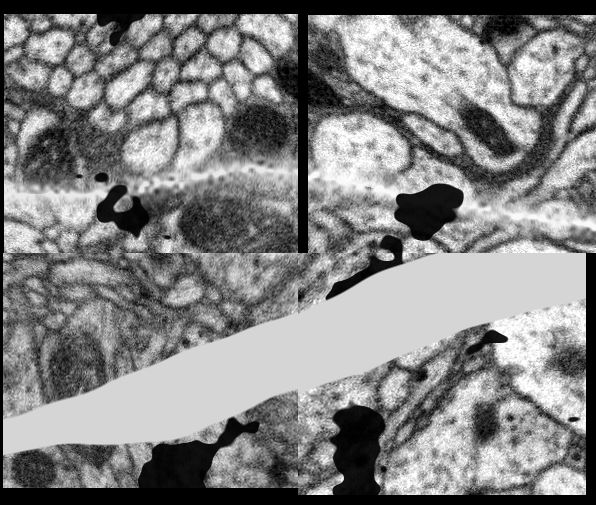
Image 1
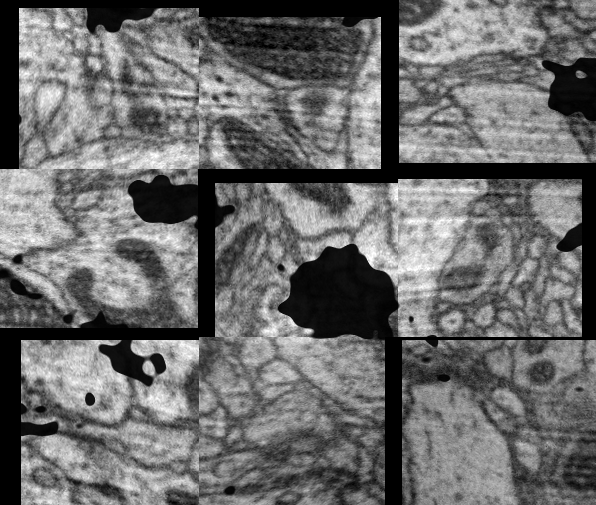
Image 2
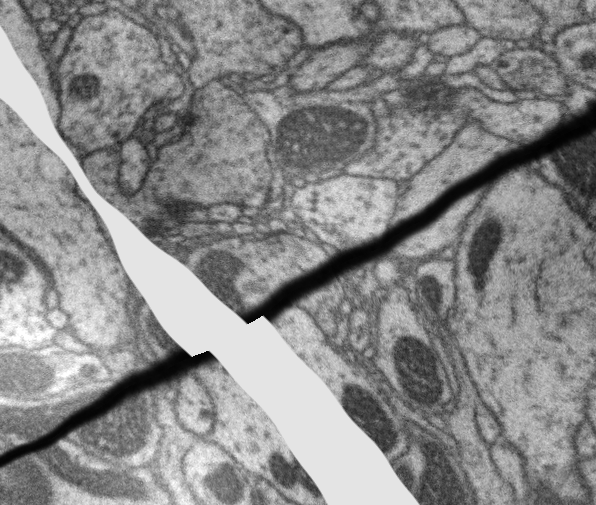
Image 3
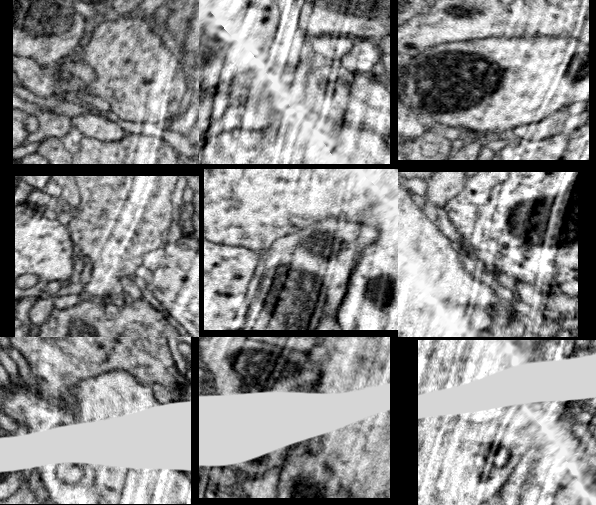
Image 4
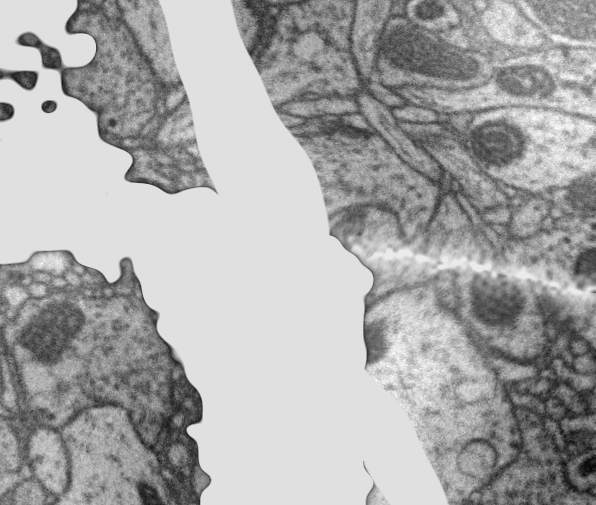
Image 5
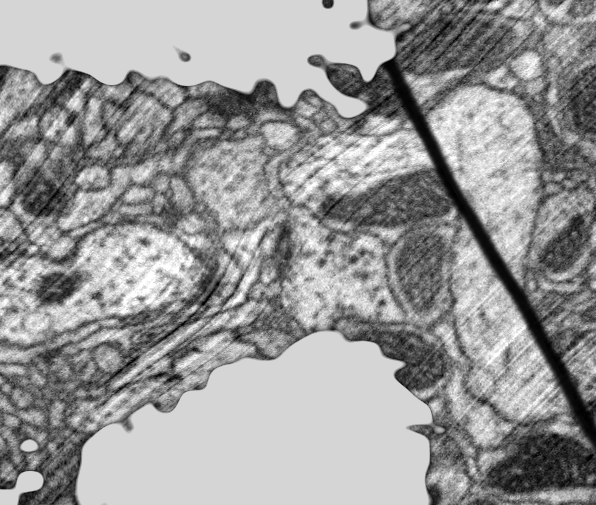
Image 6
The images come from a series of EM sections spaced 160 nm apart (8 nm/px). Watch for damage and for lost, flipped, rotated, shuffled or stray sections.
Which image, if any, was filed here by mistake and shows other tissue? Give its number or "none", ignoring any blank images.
1

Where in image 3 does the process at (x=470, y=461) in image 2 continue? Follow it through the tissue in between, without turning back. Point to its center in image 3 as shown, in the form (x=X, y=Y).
(x=525, y=289)

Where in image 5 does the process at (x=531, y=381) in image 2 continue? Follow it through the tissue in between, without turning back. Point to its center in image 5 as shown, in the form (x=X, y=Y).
(x=506, y=24)

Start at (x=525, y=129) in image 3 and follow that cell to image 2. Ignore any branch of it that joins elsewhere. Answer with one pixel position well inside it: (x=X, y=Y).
(x=287, y=35)

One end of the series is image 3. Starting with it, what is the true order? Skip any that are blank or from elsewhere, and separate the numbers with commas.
3, 5, 4, 6, 2

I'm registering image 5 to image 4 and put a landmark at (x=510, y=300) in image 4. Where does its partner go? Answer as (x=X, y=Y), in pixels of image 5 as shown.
(x=571, y=353)

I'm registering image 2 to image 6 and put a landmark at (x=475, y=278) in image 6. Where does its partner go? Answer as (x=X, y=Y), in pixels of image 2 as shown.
(x=371, y=134)

